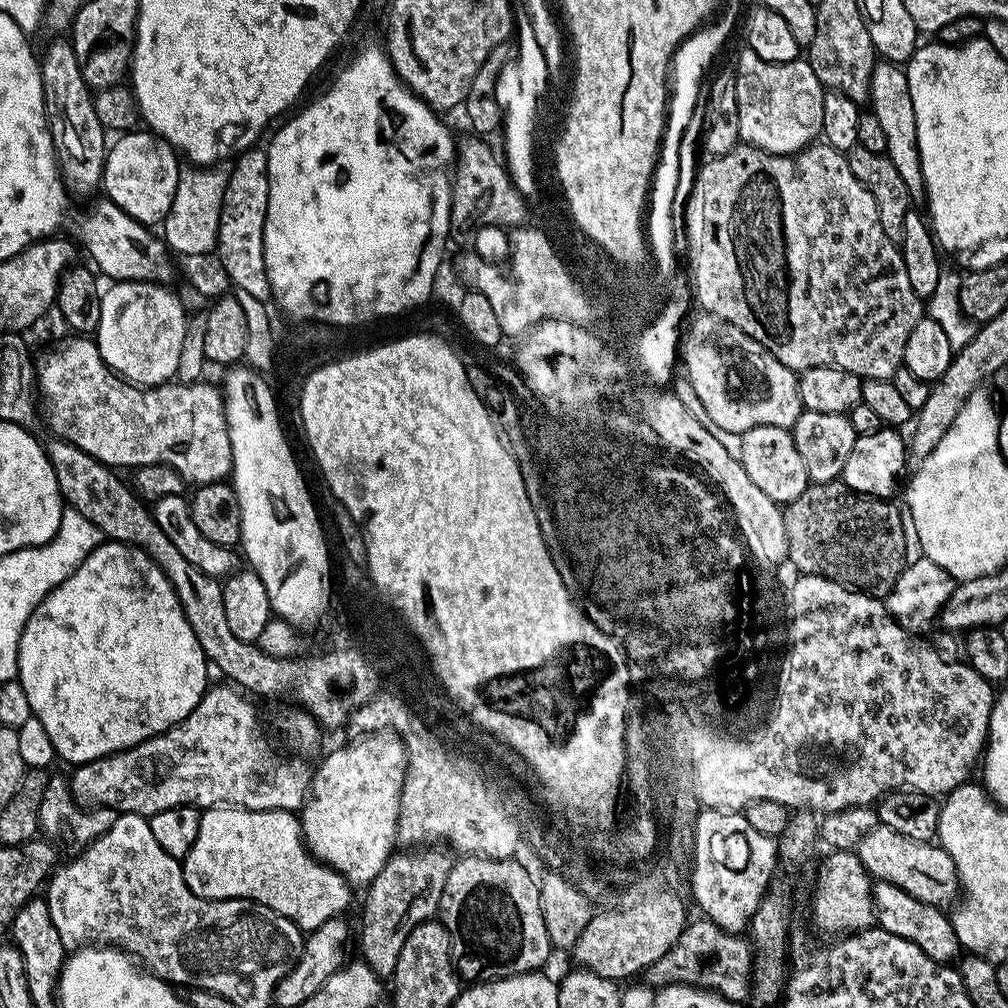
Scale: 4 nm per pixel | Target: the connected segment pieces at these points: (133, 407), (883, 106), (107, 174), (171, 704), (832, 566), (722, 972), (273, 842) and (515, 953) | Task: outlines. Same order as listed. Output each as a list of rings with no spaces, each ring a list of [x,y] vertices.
[[[80,334],[69,337],[69,340],[54,345],[49,352],[42,353],[40,361],[34,364],[38,407],[43,423],[46,428],[48,424],[53,437],[78,446],[78,450],[90,454],[98,463],[106,464],[113,470],[167,464],[192,486],[218,484],[231,473],[230,430],[224,413],[224,397],[217,385],[215,388],[205,382],[169,382],[157,384],[155,388],[143,388],[138,384],[129,384],[110,366],[106,366],[95,339]]]
[[[880,60],[874,66],[874,70],[870,74],[870,90],[868,91],[868,104],[870,111],[878,118],[878,122],[882,122],[882,130],[886,134],[886,146],[888,151],[886,155],[890,158],[890,162],[894,162],[894,167],[898,169],[898,174],[902,178],[902,182],[906,182],[908,194],[913,201],[920,202],[925,199],[924,195],[924,179],[922,178],[922,162],[918,154],[918,134],[916,133],[916,119],[914,118],[914,98],[910,98],[910,82],[908,81],[908,73],[899,64],[891,64],[889,60]]]
[[[151,130],[140,131],[123,133],[113,145],[109,145],[101,183],[107,199],[115,202],[124,213],[130,214],[140,224],[156,226],[171,210],[182,168],[172,145]]]
[[[101,542],[80,563],[78,570],[74,570],[74,574],[66,578],[66,582],[53,588],[46,594],[46,598],[42,598],[42,602],[38,602],[34,614],[30,614],[22,630],[22,638],[18,646],[18,679],[22,690],[26,690],[32,715],[38,718],[38,722],[42,722],[50,742],[54,742],[57,757],[61,761],[64,759],[68,766],[85,764],[103,756],[113,756],[115,752],[133,748],[143,740],[149,740],[159,732],[165,732],[185,720],[190,710],[198,706],[198,702],[210,687],[208,672],[210,673],[210,665],[204,656],[202,646],[198,646],[198,638],[194,638],[194,630],[190,630],[190,622],[186,622],[186,614],[178,602],[178,594],[174,586],[170,586],[166,574],[148,557],[144,549],[134,548],[130,544]]]
[[[839,479],[826,481],[824,484],[809,483],[803,494],[791,500],[783,509],[786,540],[789,543],[787,559],[803,575],[821,576],[857,592],[866,592],[869,596],[887,597],[910,560],[910,536],[906,531],[906,516],[892,503],[888,498],[861,496]]]
[[[699,919],[685,924],[678,942],[674,942],[674,946],[670,946],[670,950],[666,950],[658,962],[646,969],[647,983],[656,990],[668,984],[689,984],[716,992],[727,1000],[747,1001],[752,975],[752,948],[749,941],[743,935],[719,928],[713,920]]]
[[[239,806],[203,809],[200,813],[198,838],[194,838],[190,854],[184,856],[182,867],[186,886],[190,886],[195,896],[204,900],[253,900],[255,904],[290,918],[305,933],[313,932],[322,926],[322,922],[337,919],[344,914],[354,892],[353,885],[333,868],[321,864],[308,851],[297,813],[283,812],[280,808],[275,808],[273,812],[259,812]]]
[[[464,854],[449,870],[441,896],[438,919],[450,934],[452,962],[456,965],[456,974],[461,981],[483,982],[501,980],[507,976],[521,976],[523,972],[543,969],[548,955],[553,955],[554,949],[546,934],[546,922],[542,918],[537,877],[532,877],[518,861],[516,858],[487,860],[485,856]]]

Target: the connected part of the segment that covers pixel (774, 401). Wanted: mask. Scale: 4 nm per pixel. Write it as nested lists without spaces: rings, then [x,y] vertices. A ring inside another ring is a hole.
[[[699,315],[687,321],[678,356],[697,402],[704,407],[703,415],[708,415],[721,433],[743,434],[758,426],[791,430],[802,411],[797,373],[782,366],[774,354],[754,342],[754,338],[742,334],[738,326],[716,316]]]

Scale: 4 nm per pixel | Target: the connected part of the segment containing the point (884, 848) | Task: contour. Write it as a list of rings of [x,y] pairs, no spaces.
[[[877,823],[876,828],[866,834],[866,838],[856,843],[854,851],[873,881],[898,886],[906,890],[906,894],[918,898],[918,902],[926,902],[944,910],[947,904],[955,905],[961,895],[954,858],[950,858],[950,854],[946,854],[939,843],[906,838],[906,834],[898,834],[898,830],[890,830],[890,826]]]

